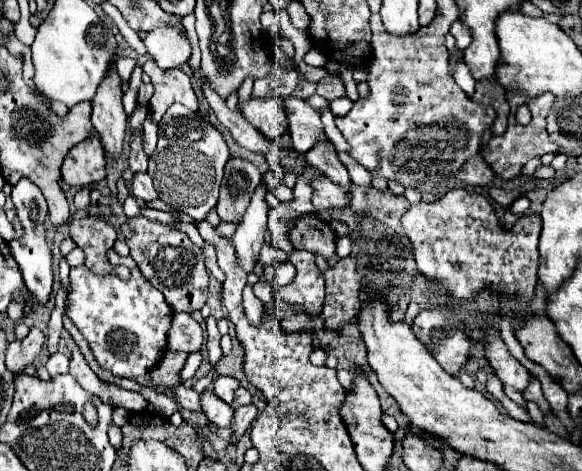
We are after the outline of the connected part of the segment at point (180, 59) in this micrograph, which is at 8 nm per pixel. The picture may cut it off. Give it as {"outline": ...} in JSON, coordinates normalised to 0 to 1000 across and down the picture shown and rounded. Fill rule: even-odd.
{"outline":[[[299,55],[258,64],[247,81],[247,93],[254,102],[254,115],[268,127],[268,136],[278,149],[309,144],[313,136],[323,132],[330,115],[326,81],[316,68],[302,64]]]}

